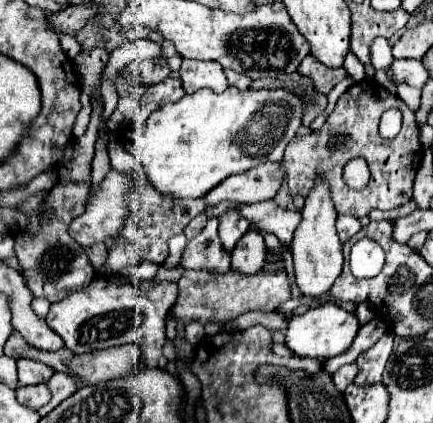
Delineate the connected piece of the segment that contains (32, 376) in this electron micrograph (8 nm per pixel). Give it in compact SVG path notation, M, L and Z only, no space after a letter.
M18 360L18 382L20 386L34 386L44 384L54 370L50 370L46 364L34 362L34 360Z

